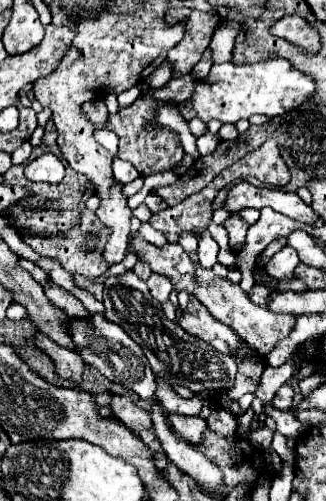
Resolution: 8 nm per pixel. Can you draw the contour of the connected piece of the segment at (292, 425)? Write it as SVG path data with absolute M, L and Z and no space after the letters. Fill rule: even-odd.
M266 404L264 410L266 410L268 416L272 416L276 420L276 430L280 434L284 434L286 438L296 438L296 436L302 434L302 424L290 412L276 410L276 408L272 408L272 404Z

